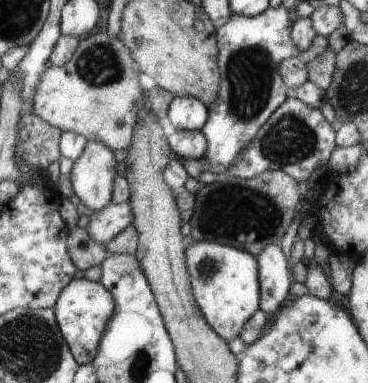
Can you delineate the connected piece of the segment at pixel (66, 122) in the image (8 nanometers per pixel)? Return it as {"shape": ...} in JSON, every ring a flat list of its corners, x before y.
{"shape":[[94,31,78,42,73,55,60,66,41,73,31,99,30,113,62,132,102,141,109,149,125,151,132,145,133,127,145,115,145,92,137,81,139,70,118,36]]}

